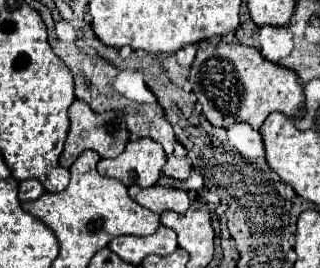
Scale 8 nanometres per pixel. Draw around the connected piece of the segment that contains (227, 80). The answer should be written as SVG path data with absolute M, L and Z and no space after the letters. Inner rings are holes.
M200 42L190 66L188 82L212 126L226 128L234 122L248 122L254 128L260 128L274 110L290 118L304 114L304 92L296 72L262 58L256 48L238 42Z

